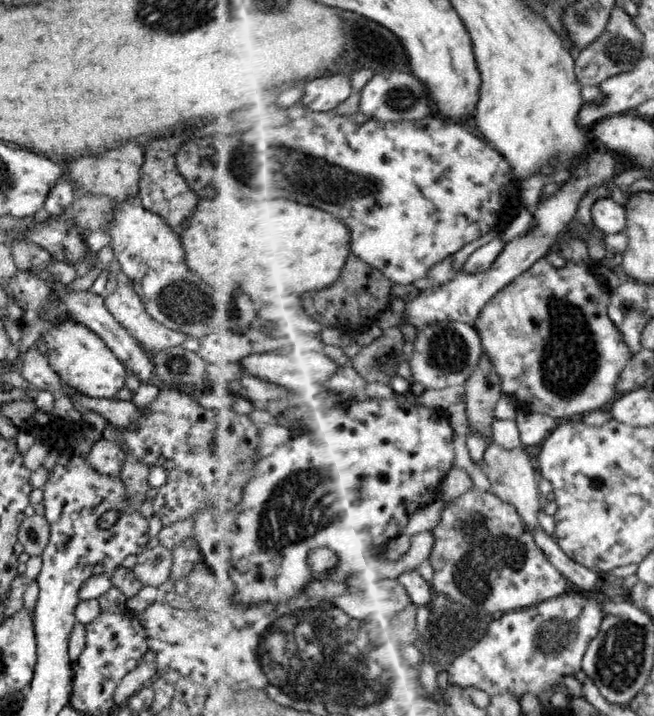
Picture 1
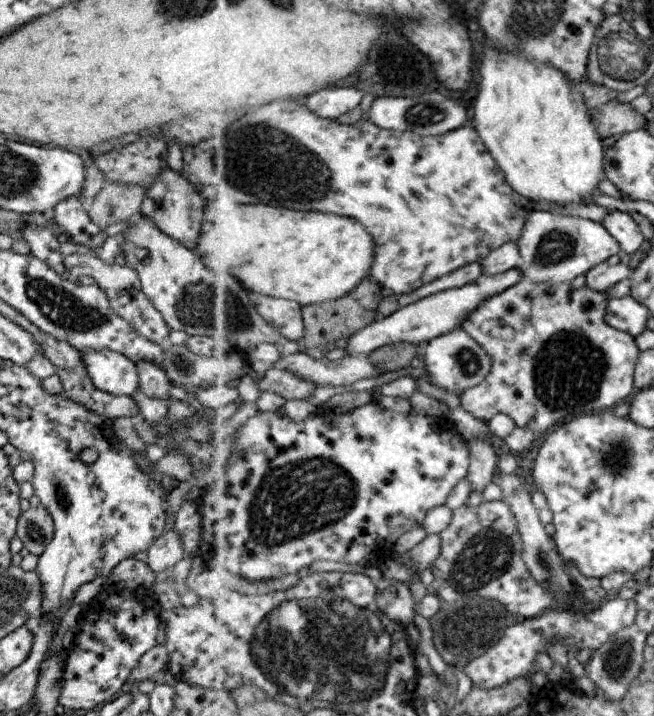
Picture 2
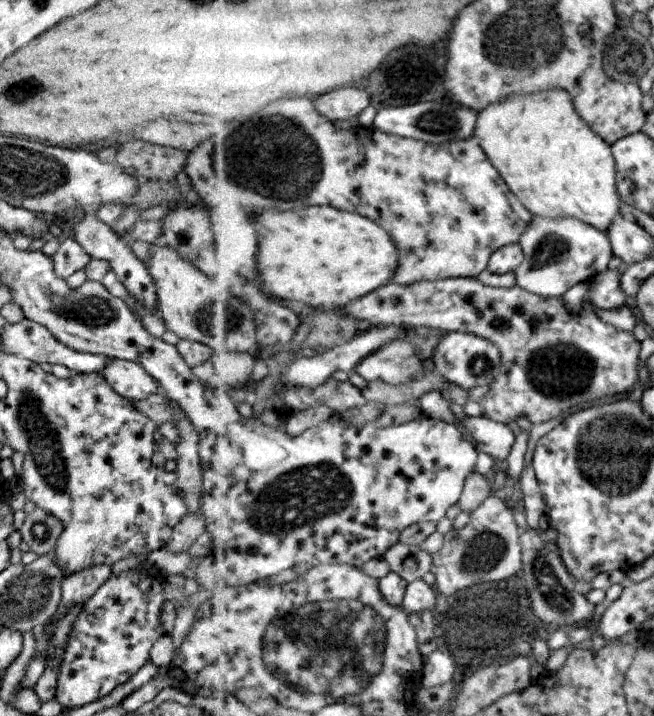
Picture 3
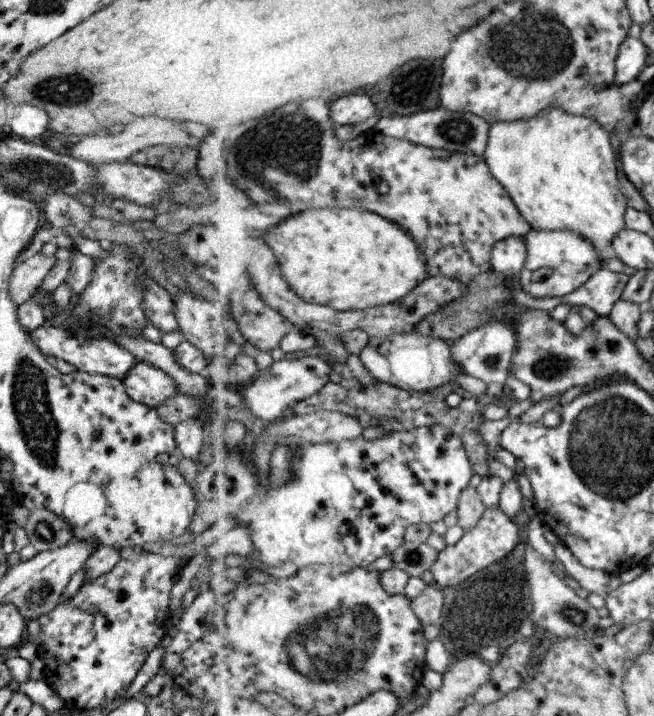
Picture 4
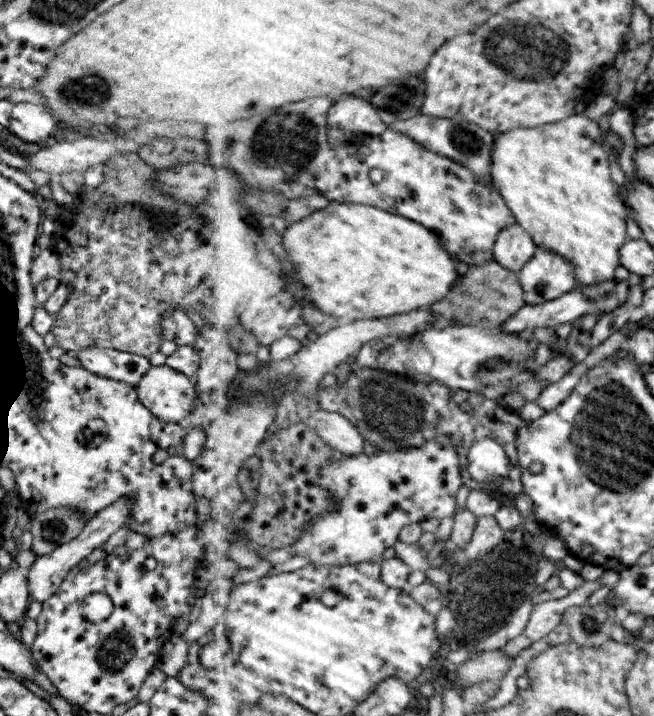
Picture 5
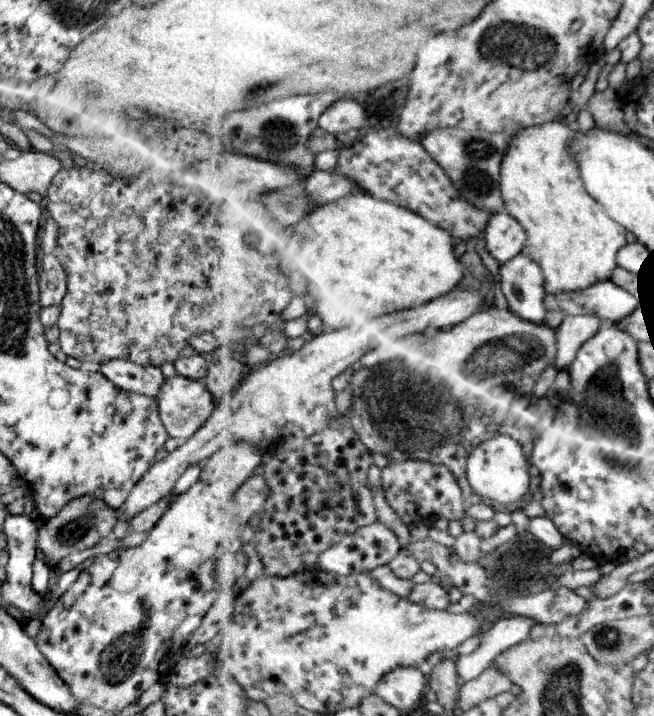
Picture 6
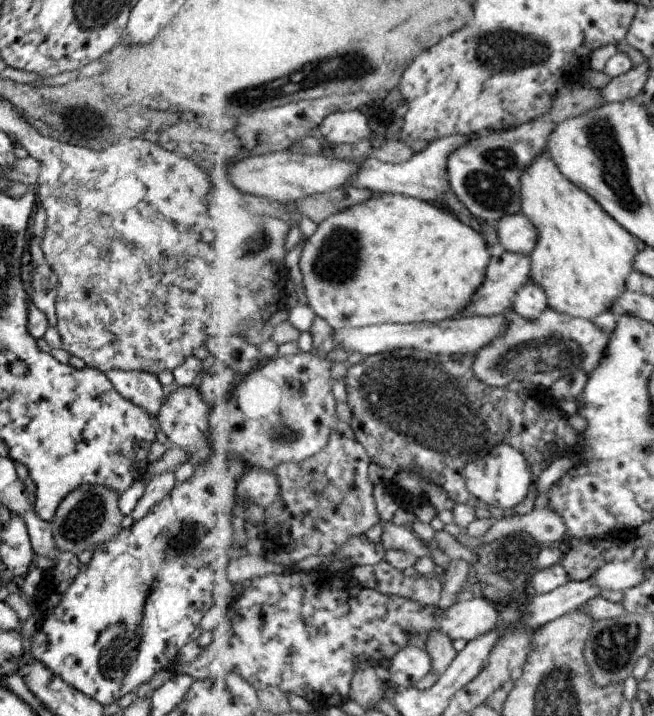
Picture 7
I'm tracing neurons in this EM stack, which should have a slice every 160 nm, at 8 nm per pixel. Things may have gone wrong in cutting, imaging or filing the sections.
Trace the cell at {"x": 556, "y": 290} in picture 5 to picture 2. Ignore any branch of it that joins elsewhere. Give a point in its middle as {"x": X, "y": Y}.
{"x": 555, "y": 249}

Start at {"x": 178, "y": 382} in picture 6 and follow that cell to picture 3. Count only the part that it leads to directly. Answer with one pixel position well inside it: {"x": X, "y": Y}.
{"x": 129, "y": 380}

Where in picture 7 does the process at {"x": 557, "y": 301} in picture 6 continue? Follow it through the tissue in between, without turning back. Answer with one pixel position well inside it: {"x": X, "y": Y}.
{"x": 629, "y": 304}

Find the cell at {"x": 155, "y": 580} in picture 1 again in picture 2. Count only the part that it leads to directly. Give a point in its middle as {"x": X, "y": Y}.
{"x": 167, "y": 550}

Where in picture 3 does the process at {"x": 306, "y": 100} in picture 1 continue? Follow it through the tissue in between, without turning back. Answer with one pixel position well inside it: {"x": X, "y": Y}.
{"x": 341, "y": 105}

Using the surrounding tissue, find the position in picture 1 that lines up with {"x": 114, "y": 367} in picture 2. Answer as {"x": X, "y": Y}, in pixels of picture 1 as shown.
{"x": 115, "y": 373}

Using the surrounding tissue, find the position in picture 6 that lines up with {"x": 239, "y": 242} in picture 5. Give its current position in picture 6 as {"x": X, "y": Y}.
{"x": 245, "y": 245}

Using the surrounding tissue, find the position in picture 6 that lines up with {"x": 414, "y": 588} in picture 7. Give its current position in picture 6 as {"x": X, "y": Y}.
{"x": 419, "y": 591}

